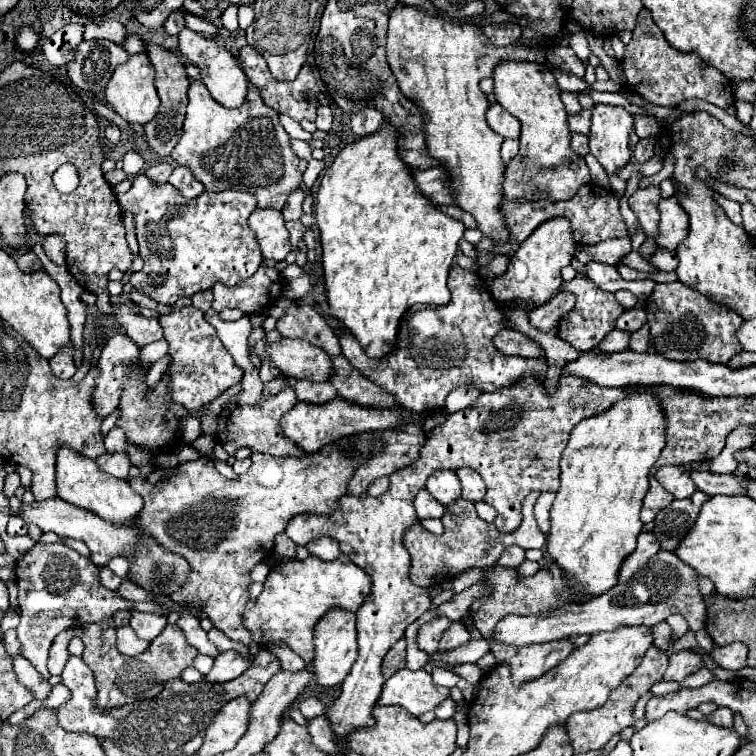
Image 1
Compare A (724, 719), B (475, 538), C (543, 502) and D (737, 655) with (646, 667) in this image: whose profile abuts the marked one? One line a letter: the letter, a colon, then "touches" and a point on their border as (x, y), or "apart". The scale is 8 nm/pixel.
A: apart
B: apart
C: apart
D: apart

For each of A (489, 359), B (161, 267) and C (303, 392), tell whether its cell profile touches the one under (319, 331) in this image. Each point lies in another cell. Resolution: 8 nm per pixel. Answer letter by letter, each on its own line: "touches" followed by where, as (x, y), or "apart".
A: touches (339, 343)
B: apart
C: apart

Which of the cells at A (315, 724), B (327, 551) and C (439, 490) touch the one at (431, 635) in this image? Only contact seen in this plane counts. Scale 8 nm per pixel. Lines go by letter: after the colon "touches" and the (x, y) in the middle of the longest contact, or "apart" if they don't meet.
A: apart
B: apart
C: apart

